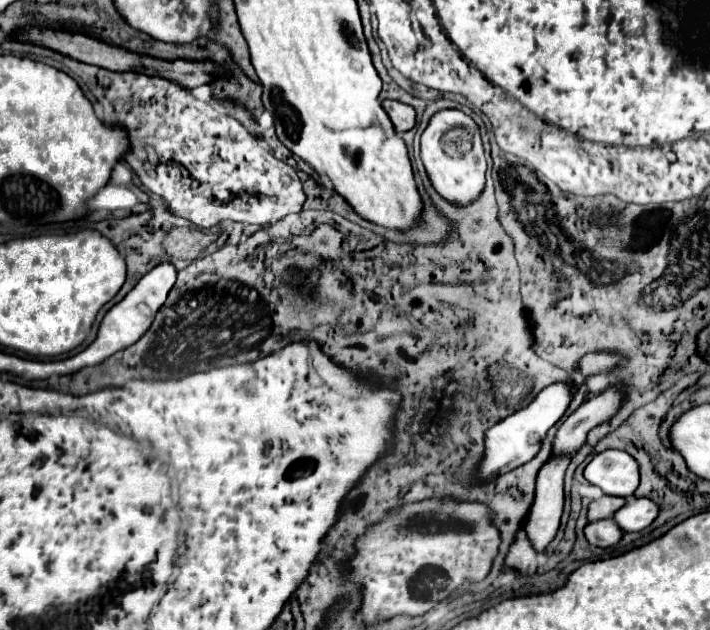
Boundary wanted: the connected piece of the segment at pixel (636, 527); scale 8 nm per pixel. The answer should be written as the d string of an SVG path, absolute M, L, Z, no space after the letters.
M629 499L621 511L615 513L615 521L623 531L643 531L659 515L659 507L651 499Z

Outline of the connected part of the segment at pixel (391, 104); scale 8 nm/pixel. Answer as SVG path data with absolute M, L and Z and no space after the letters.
M391 99L381 101L381 105L383 105L383 109L387 111L389 119L393 121L395 131L405 133L405 131L409 131L409 129L415 125L415 111L413 111L411 105L395 103L395 101L391 101Z

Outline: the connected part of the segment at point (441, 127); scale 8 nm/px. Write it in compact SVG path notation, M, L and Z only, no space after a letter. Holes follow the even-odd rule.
M441 109L431 117L427 129L421 135L421 161L437 193L449 201L467 205L485 187L487 163L483 157L479 125L459 109ZM445 147L453 147L453 155L447 155Z

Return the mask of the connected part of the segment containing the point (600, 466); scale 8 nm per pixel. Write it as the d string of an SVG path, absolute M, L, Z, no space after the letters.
M607 449L603 453L597 453L591 463L585 467L585 479L597 487L601 487L607 495L617 495L617 497L629 497L639 485L639 463L635 461L633 455L627 451L619 449Z

